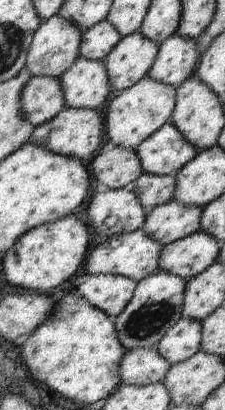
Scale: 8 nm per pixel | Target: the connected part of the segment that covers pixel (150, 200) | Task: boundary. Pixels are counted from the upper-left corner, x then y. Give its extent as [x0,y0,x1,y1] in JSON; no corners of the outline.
[129,173,177,212]

